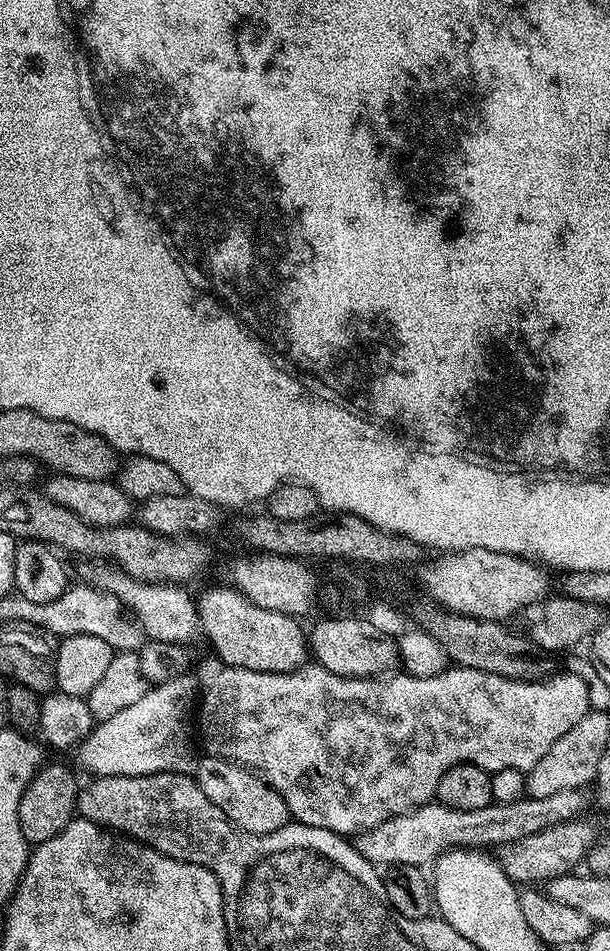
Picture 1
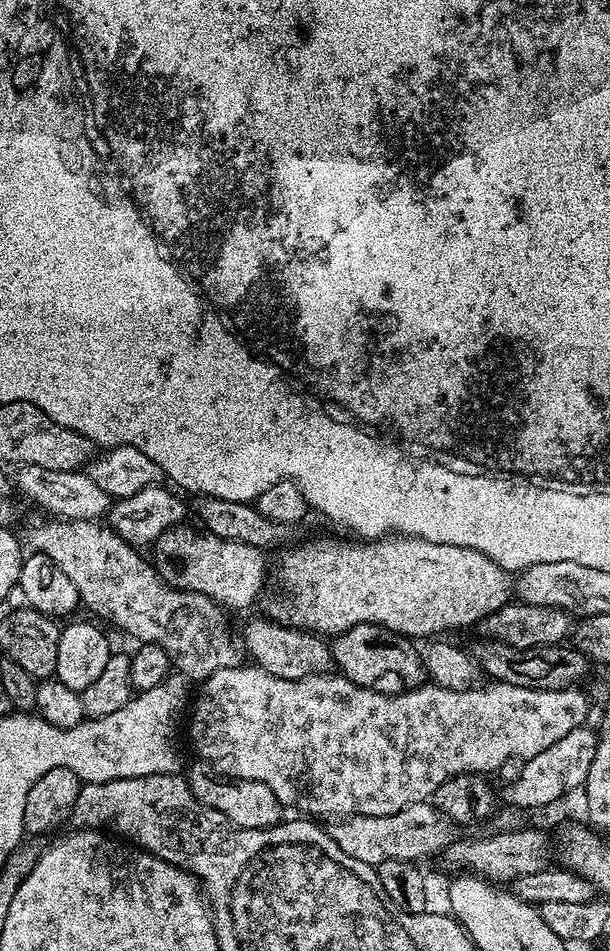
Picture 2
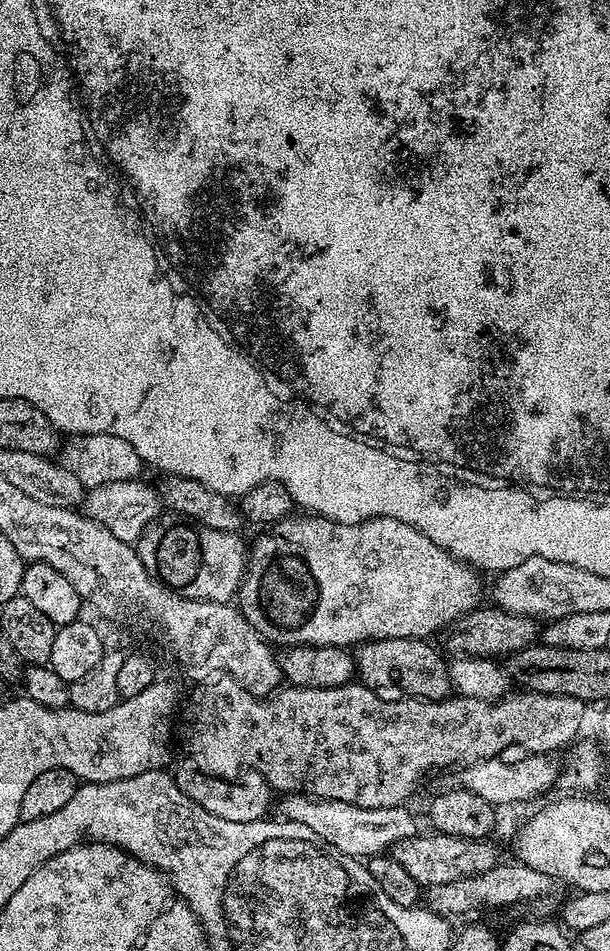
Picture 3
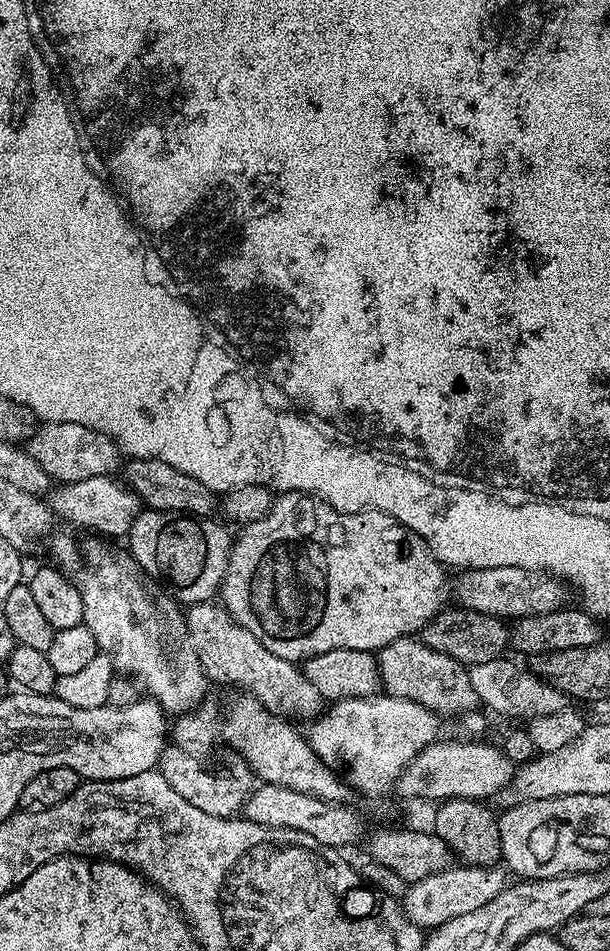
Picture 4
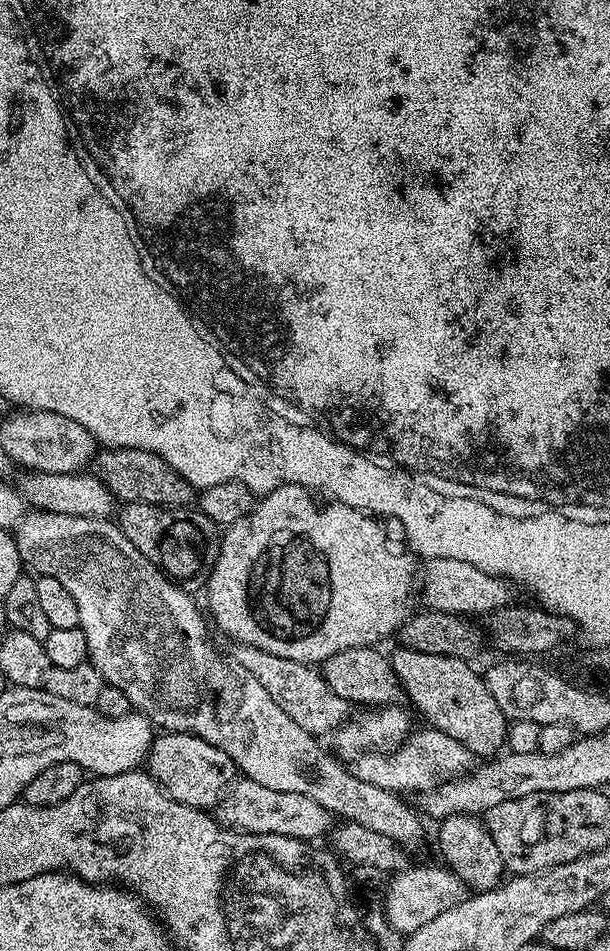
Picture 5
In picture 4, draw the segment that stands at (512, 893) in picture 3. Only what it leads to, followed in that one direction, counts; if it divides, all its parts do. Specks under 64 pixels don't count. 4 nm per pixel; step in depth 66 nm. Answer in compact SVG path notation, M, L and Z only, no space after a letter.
M449 866L438 874L430 874L421 880L411 881L405 887L402 897L404 912L412 924L423 930L431 930L442 926L442 922L450 922L450 918L458 918L458 914L468 914L478 906L490 902L490 898L498 898L500 891L506 887L506 872L503 867L474 868L471 866Z

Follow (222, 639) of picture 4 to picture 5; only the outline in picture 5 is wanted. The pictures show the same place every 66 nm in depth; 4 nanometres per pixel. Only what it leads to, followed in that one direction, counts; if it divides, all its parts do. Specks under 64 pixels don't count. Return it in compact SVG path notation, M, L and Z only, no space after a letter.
M240 646L235 650L235 663L250 670L250 674L254 674L258 682L262 682L266 694L270 694L270 698L274 698L274 702L278 702L278 706L282 706L282 710L286 710L286 714L290 714L290 718L294 718L294 722L302 726L302 730L320 738L323 737L323 732L331 733L348 719L350 703L346 698L334 694L319 667L294 662L290 658L278 658L278 654L266 654L266 650L257 648Z

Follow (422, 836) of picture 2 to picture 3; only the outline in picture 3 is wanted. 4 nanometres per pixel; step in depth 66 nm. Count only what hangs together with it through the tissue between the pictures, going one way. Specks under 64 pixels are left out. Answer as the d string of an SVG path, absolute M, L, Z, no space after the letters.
M289 792L281 795L279 800L279 815L283 819L302 822L302 826L310 826L310 830L314 830L314 834L318 834L318 838L330 842L330 846L334 846L334 850L338 850L347 856L357 858L379 856L387 853L398 842L417 835L418 832L415 818L407 812L409 809L404 806L399 808L363 808L362 806L354 806L350 802L342 802L341 800L322 800L302 792Z

